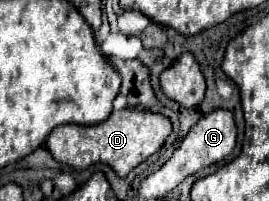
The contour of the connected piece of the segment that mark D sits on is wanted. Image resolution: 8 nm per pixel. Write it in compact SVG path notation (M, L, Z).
M122 109L114 111L104 123L98 125L60 125L48 139L46 147L52 157L60 163L68 163L82 171L94 163L108 163L116 175L126 177L138 163L154 155L172 133L172 123L160 113L150 113L144 109Z

